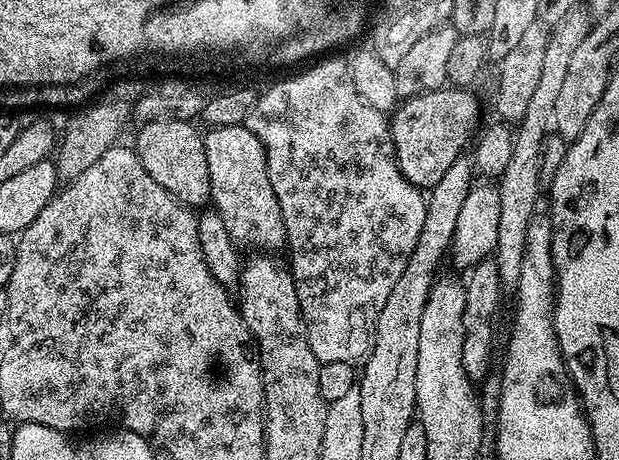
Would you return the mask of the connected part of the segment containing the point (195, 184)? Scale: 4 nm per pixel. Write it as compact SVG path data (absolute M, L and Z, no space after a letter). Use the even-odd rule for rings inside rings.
M149 121L135 137L133 148L141 159L141 167L165 187L177 200L188 207L203 207L211 201L209 159L205 159L204 134L195 130L190 121Z

